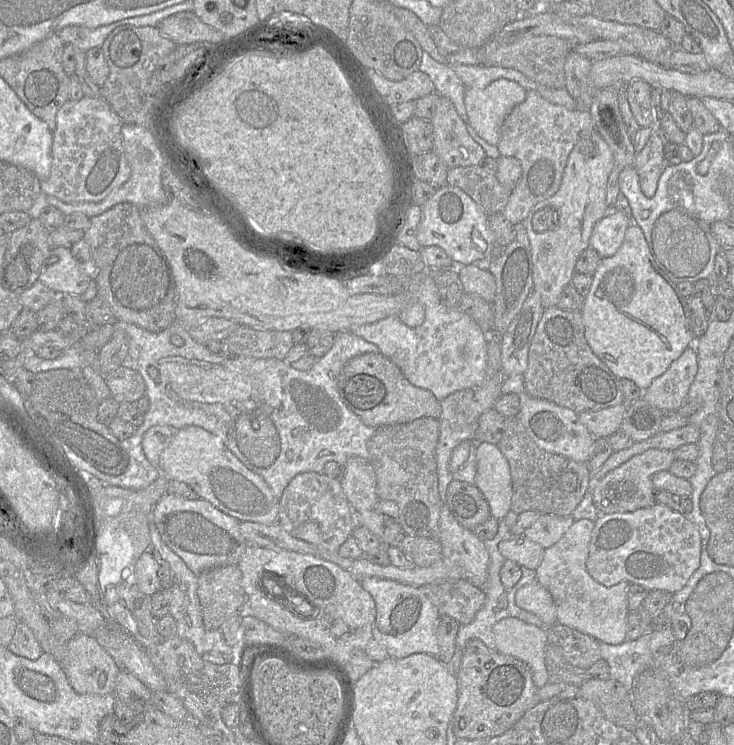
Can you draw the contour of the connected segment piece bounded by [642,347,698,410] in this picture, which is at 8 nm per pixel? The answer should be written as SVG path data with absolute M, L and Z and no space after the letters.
M687 347L662 375L652 381L642 397L660 410L678 410L689 393L697 370L697 352Z

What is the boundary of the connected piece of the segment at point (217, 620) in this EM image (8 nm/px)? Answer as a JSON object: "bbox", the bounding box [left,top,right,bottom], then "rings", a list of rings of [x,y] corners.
{"bbox":[197,565,245,629],"rings":[[[237,565],[211,568],[198,575],[197,595],[206,629],[220,629],[227,619],[241,613],[245,603],[241,580]]]}

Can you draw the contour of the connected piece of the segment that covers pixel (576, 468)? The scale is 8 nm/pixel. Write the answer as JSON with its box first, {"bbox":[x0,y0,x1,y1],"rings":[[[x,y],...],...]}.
{"bbox":[497,415,593,516],"rings":[[[518,415],[506,419],[506,429],[497,444],[507,459],[512,479],[510,510],[571,516],[588,488],[592,490],[593,475],[587,462],[577,462],[565,456],[549,453],[537,446]]]}

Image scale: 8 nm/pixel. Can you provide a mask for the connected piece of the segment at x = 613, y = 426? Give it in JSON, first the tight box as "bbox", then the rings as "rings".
{"bbox":[578,403,626,438],"rings":[[[623,403],[598,411],[581,412],[578,418],[595,438],[609,438],[620,431],[625,411],[626,403]]]}

